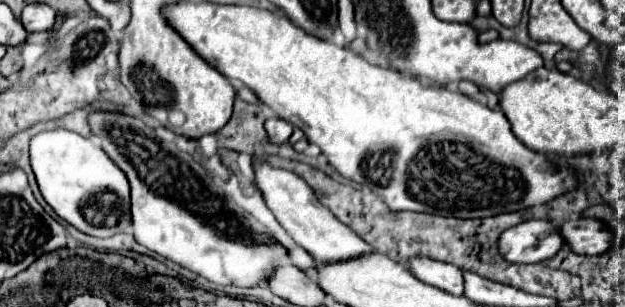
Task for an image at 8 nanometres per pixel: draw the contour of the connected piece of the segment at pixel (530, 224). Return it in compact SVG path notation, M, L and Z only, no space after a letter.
M525 221L505 229L497 239L499 255L509 263L541 263L561 249L557 227L547 221Z

